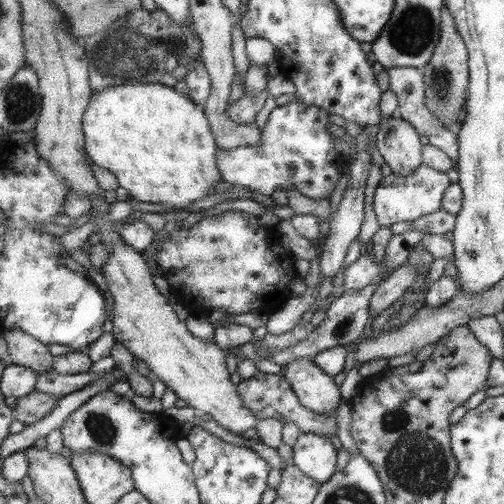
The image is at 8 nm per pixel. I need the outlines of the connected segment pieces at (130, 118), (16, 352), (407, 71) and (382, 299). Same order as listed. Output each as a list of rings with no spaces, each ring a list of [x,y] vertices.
[[[131,83],[110,86],[92,94],[85,118],[83,133],[86,135],[86,151],[94,164],[110,170],[118,178],[131,199],[139,202],[155,202],[165,207],[183,210],[193,201],[212,193],[212,186],[220,182],[215,168],[215,143],[209,132],[203,112],[181,93],[159,83]]]
[[[22,330],[3,331],[2,337],[9,343],[12,363],[31,367],[37,373],[53,370],[56,357],[49,352],[49,345]]]
[[[392,67],[385,71],[388,73],[388,89],[394,92],[398,102],[396,116],[399,116],[403,121],[407,121],[407,123],[411,124],[411,127],[415,128],[419,136],[423,138],[427,137],[427,142],[447,155],[451,159],[452,166],[456,168],[458,164],[457,137],[450,131],[445,130],[445,128],[441,126],[441,122],[439,122],[439,120],[431,114],[431,111],[426,108],[424,103],[422,68]]]
[[[401,266],[390,272],[385,280],[379,282],[375,289],[374,296],[370,298],[370,320],[383,312],[385,308],[391,306],[397,298],[402,296],[406,288],[409,288],[418,277],[418,272],[413,266]]]

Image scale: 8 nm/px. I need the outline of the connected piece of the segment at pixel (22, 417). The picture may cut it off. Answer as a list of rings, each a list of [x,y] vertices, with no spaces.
[[[35,390],[17,399],[15,418],[25,426],[35,424],[43,420],[55,408],[58,400],[58,396]]]

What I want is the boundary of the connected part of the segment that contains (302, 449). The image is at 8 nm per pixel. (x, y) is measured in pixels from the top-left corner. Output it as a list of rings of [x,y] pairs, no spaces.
[[[300,432],[291,447],[294,466],[319,485],[335,473],[337,451],[325,435]]]

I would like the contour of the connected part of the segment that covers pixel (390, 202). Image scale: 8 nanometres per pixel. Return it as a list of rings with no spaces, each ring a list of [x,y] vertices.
[[[423,164],[410,176],[399,178],[390,174],[381,177],[372,197],[377,222],[381,226],[389,227],[395,222],[401,222],[402,220],[403,222],[409,222],[409,220],[415,220],[415,218],[419,218],[423,214],[435,212],[441,208],[443,193],[446,192],[449,186],[450,183],[446,173],[433,170]]]

